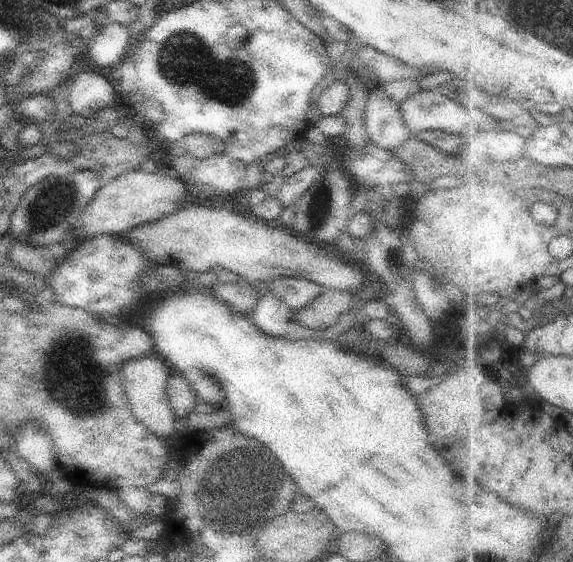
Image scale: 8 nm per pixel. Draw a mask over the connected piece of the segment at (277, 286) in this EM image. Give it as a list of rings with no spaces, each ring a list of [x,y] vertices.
[[[283,276],[273,280],[270,285],[263,285],[261,291],[274,293],[298,313],[320,297],[324,289],[315,282],[303,278]]]

